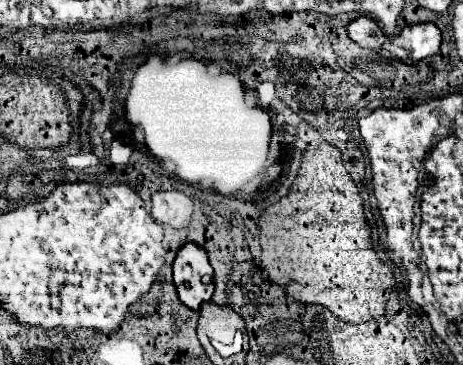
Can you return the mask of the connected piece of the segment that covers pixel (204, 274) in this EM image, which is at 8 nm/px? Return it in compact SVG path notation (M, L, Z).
M194 242L180 246L174 258L174 284L182 304L192 310L198 310L202 302L212 298L214 272L202 246L198 248Z

